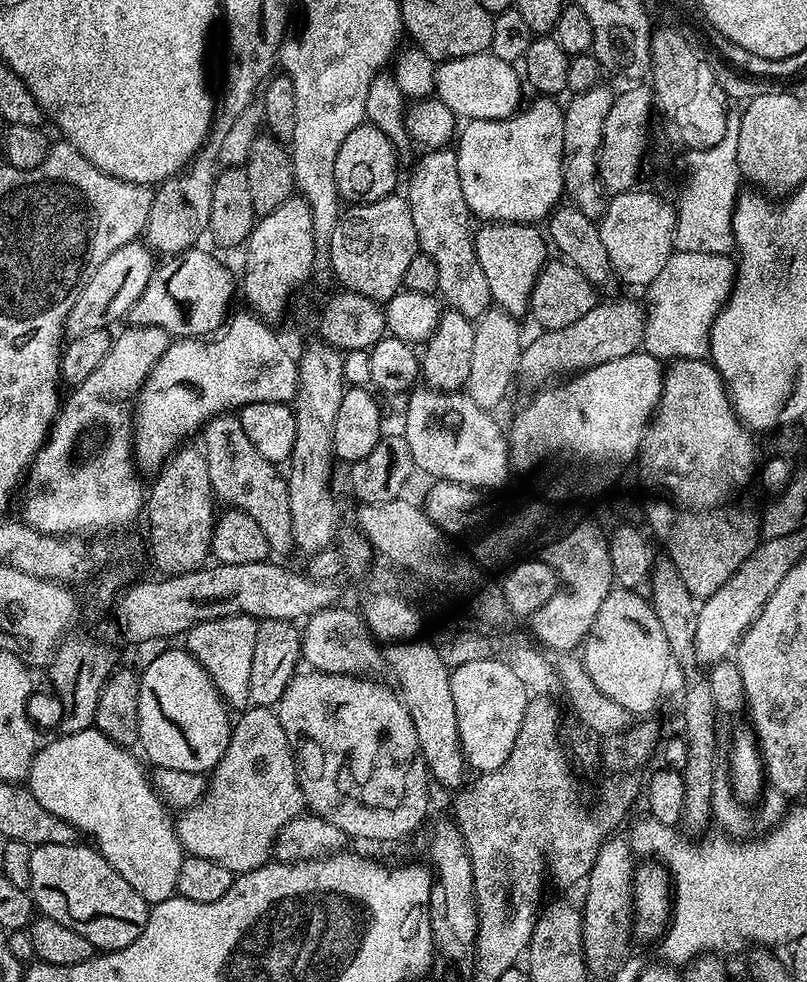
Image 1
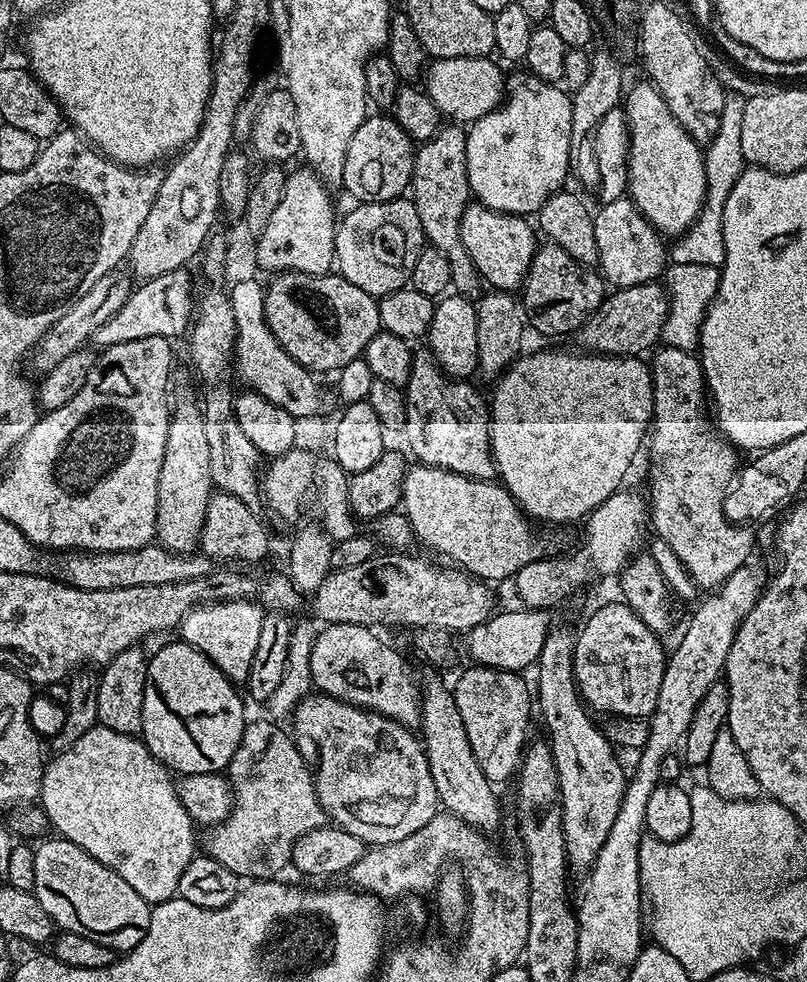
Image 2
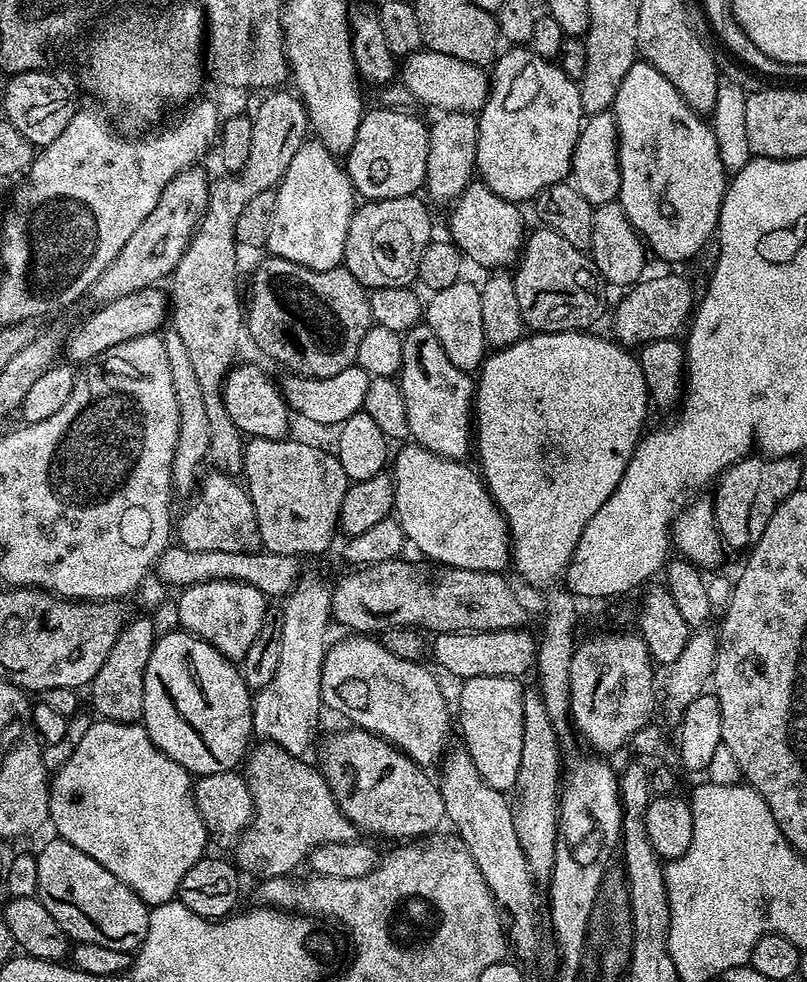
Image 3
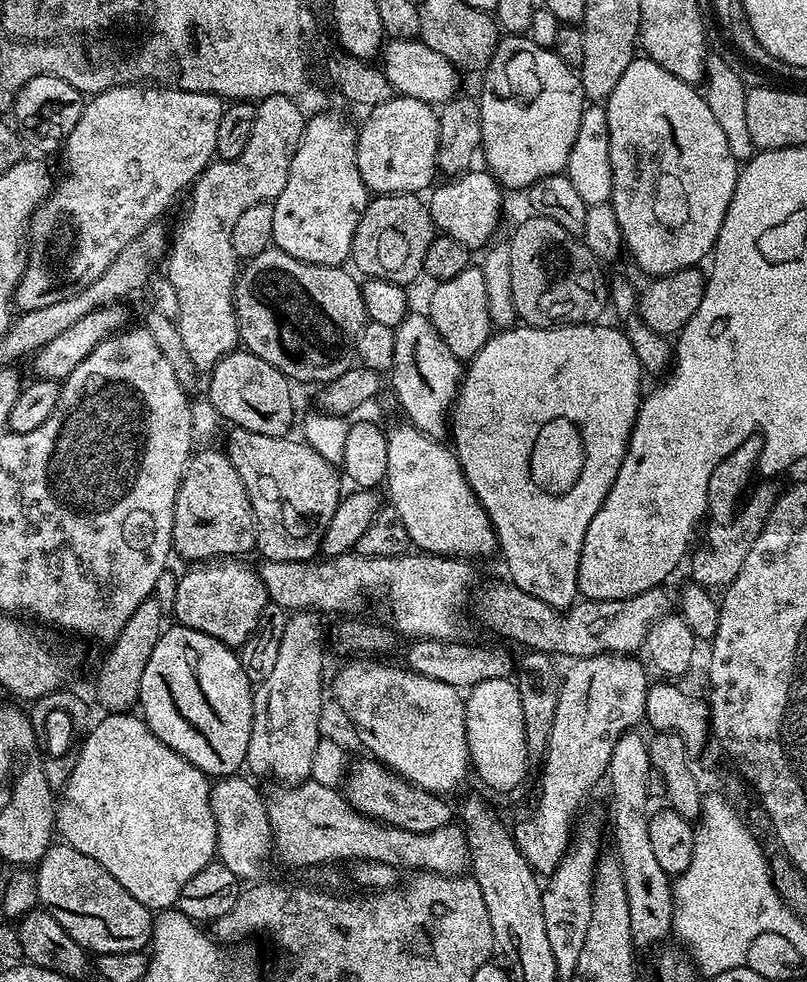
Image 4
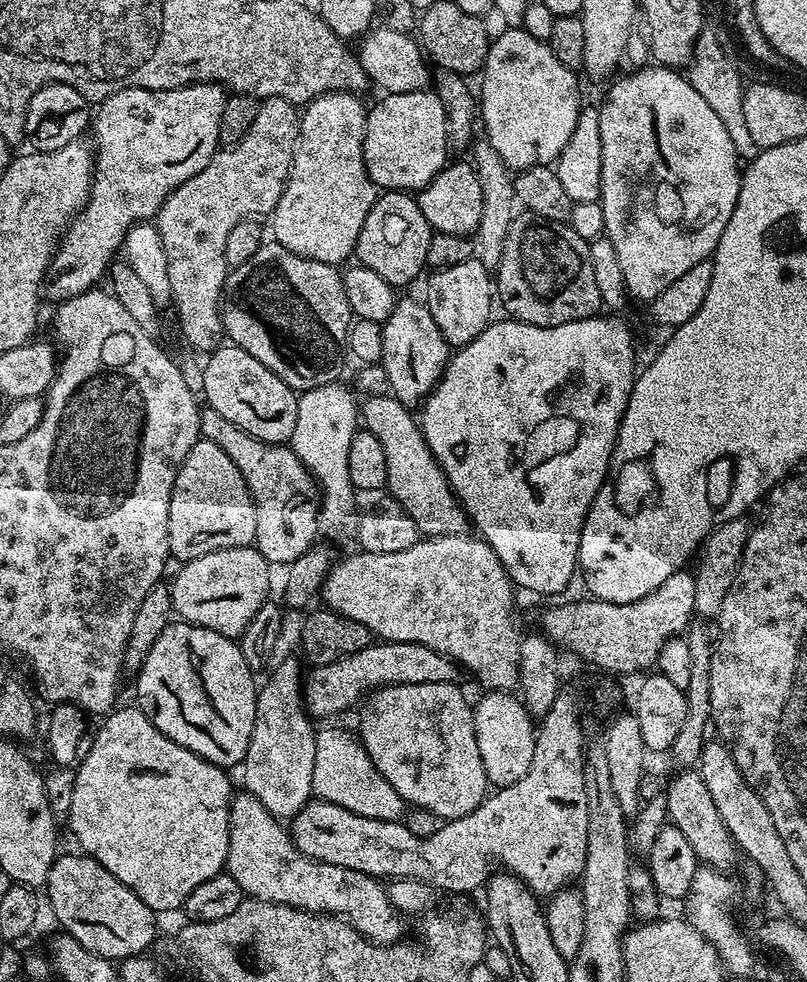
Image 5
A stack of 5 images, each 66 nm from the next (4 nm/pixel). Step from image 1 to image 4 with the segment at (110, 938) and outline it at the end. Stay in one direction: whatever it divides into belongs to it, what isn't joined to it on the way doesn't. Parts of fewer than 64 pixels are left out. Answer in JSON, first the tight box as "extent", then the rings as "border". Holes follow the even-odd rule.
{"extent":[34,842,153,954],"border":[[[63,842],[53,843],[46,850],[46,854],[35,865],[34,873],[37,880],[37,898],[43,911],[50,913],[52,917],[89,953],[99,954],[109,952],[144,952],[149,947],[152,939],[153,913],[134,894],[122,890],[122,886],[110,873],[104,869],[94,858],[86,858],[78,850],[74,850],[69,844]]]}

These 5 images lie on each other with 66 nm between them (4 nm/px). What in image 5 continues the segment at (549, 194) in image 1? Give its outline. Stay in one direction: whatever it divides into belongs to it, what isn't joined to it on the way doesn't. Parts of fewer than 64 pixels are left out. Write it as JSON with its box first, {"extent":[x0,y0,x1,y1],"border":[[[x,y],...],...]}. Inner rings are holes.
{"extent":[478,26,582,170],"border":[[[508,26],[503,29],[505,32],[500,37],[493,39],[488,46],[488,53],[484,59],[484,67],[480,80],[480,92],[478,88],[478,116],[482,121],[484,120],[484,132],[486,135],[486,142],[495,149],[496,153],[502,162],[510,170],[523,170],[530,167],[538,167],[540,165],[555,165],[557,158],[562,154],[562,150],[566,150],[566,142],[570,142],[570,134],[574,134],[574,126],[580,117],[580,109],[582,101],[580,101],[580,84],[576,81],[577,73],[571,68],[562,66],[562,62],[558,62],[558,58],[554,58],[554,54],[548,49],[547,43],[538,38],[534,38],[528,32],[524,31],[520,26]]]}

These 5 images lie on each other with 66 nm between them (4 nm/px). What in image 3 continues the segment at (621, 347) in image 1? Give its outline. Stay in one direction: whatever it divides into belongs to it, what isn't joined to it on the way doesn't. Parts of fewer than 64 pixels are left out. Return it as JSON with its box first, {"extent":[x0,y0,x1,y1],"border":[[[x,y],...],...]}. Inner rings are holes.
{"extent":[612,276,694,346],"border":[[[652,276],[631,285],[612,312],[612,332],[617,344],[643,346],[655,340],[671,340],[694,312],[692,284],[684,276]]]}

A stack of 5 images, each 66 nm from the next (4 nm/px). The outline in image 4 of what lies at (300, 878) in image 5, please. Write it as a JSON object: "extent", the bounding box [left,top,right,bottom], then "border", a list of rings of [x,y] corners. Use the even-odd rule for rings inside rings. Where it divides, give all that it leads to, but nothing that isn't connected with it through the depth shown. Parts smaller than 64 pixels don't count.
{"extent":[210,775,273,882],"border":[[[247,775],[219,777],[212,784],[210,806],[216,823],[216,854],[241,882],[256,882],[268,868],[268,856],[273,855],[272,831],[268,818],[266,796],[263,796]]]}

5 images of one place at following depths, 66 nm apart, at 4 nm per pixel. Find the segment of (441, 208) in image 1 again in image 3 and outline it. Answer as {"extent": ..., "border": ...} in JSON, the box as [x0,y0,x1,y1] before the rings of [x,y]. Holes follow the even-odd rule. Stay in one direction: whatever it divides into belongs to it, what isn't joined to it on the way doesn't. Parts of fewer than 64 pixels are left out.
{"extent":[424,112,480,206],"border":[[[441,112],[435,118],[437,120],[431,121],[428,130],[424,188],[429,201],[437,200],[448,206],[460,197],[468,184],[473,183],[480,121],[470,112]]]}

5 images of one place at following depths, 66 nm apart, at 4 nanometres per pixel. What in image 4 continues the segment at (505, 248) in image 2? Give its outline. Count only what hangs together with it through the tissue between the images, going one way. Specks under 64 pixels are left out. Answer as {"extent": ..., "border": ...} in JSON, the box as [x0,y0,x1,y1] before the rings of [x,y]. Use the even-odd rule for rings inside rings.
{"extent":[426,170,504,250],"border":[[[487,170],[461,172],[455,178],[448,178],[445,184],[437,183],[427,197],[426,207],[432,215],[433,225],[443,235],[462,242],[470,250],[483,249],[493,239],[500,224],[500,207],[504,204],[502,186]]]}

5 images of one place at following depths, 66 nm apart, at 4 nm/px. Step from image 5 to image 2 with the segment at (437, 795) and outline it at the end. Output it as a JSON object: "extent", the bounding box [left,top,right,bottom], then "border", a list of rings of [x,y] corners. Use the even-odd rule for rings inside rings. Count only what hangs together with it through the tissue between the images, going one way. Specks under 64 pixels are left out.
{"extent":[310,624,421,726],"border":[[[330,624],[316,634],[310,654],[310,674],[313,685],[323,695],[345,700],[358,708],[377,712],[397,720],[399,724],[416,726],[420,723],[421,685],[416,684],[412,668],[383,640],[375,636],[366,624]]]}

